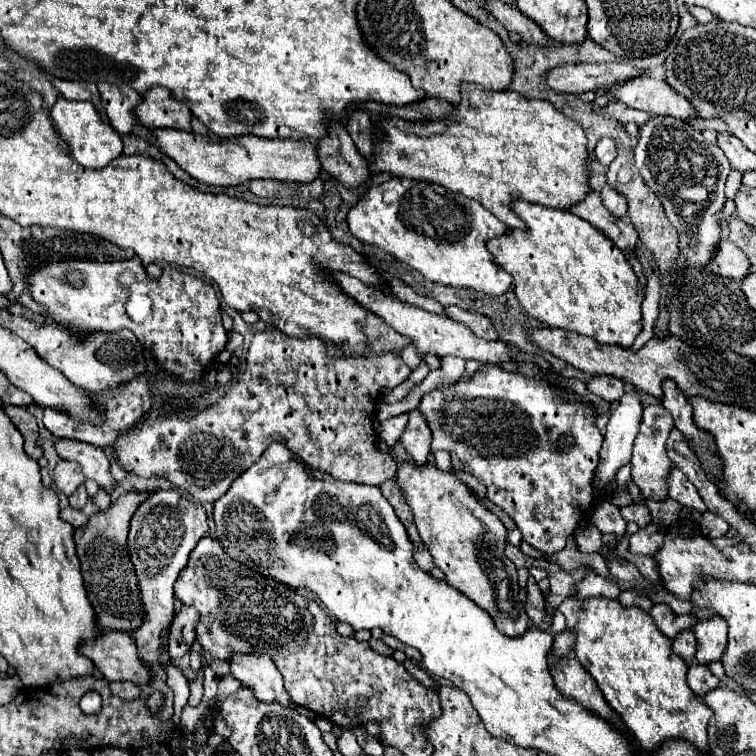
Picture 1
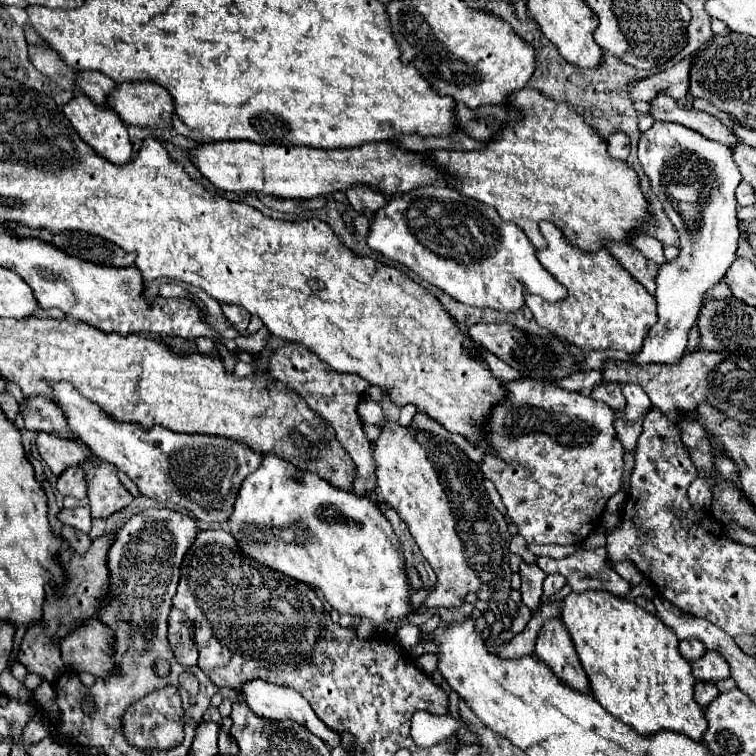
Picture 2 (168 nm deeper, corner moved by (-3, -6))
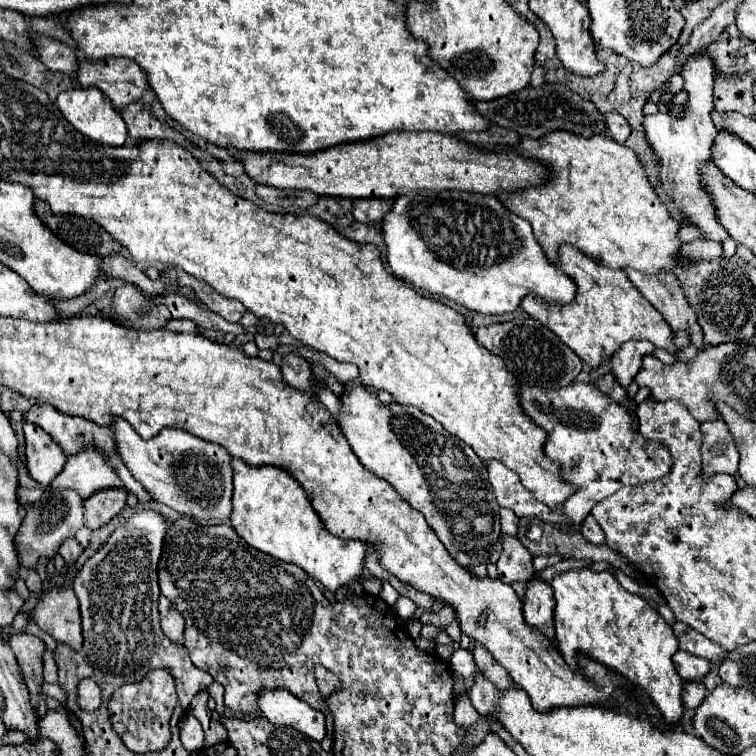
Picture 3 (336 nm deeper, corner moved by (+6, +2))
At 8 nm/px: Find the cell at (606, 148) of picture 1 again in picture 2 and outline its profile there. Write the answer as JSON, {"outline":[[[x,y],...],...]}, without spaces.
{"outline":[[[614,133],[614,135],[610,135],[610,137],[606,139],[606,143],[608,143],[608,153],[610,153],[610,157],[626,161],[628,151],[630,151],[630,139],[628,139],[628,135],[624,135],[624,133]]]}

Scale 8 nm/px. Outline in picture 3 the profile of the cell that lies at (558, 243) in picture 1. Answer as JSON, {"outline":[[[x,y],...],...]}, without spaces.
{"outline":[[[559,249],[559,261],[555,263],[577,283],[579,293],[569,305],[547,305],[535,297],[525,297],[521,307],[537,319],[543,327],[551,329],[567,347],[571,347],[583,363],[597,369],[605,355],[613,355],[629,339],[647,339],[655,347],[663,347],[675,353],[673,331],[663,315],[631,285],[625,271],[613,271],[599,265],[595,259],[585,257],[579,249]]]}

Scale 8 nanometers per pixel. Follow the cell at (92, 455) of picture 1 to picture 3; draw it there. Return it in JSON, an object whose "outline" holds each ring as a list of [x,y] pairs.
{"outline":[[[107,489],[91,495],[85,501],[85,527],[91,531],[107,525],[113,517],[117,517],[125,507],[127,493],[123,489]]]}

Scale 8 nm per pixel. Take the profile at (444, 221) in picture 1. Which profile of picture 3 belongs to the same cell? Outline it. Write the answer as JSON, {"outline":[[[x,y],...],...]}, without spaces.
{"outline":[[[441,191],[433,197],[401,195],[383,217],[383,239],[387,245],[387,263],[397,277],[483,315],[513,313],[525,295],[533,295],[551,305],[567,305],[577,293],[575,281],[545,257],[541,245],[535,241],[531,223],[511,213],[493,195],[463,191]]]}

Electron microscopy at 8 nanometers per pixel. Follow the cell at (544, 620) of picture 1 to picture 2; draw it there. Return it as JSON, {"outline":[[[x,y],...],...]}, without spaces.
{"outline":[[[522,563],[520,575],[522,575],[522,587],[520,587],[522,601],[534,613],[540,607],[540,601],[542,601],[542,581],[544,581],[546,573],[538,565]]]}

